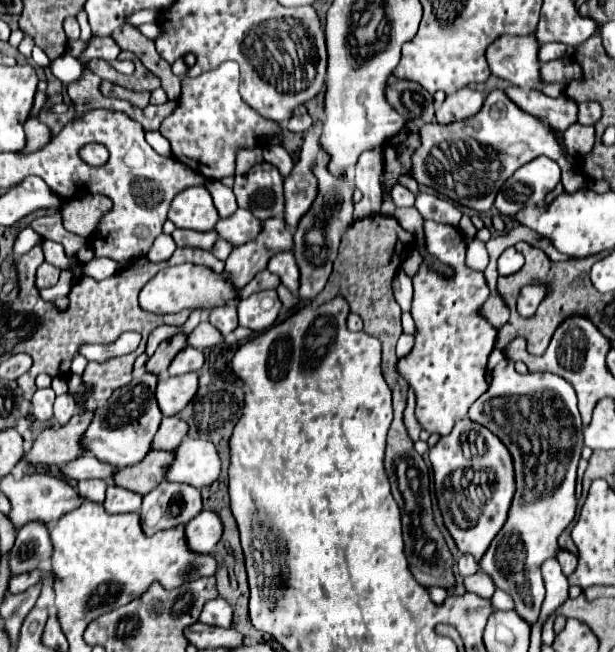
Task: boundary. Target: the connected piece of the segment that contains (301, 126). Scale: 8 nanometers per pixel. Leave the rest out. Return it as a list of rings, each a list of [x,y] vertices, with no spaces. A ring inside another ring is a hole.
[[[309,114],[293,115],[288,123],[289,131],[307,131],[313,125],[312,118]]]

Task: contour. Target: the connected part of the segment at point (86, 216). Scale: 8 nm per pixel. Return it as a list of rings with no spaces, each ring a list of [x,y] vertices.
[[[85,195],[81,199],[71,199],[61,208],[63,226],[67,231],[87,239],[95,231],[99,217],[107,213],[109,207],[113,207],[111,199],[103,195]]]

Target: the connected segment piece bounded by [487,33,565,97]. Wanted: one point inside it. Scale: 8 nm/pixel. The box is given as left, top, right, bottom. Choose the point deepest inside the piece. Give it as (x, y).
(514, 59)

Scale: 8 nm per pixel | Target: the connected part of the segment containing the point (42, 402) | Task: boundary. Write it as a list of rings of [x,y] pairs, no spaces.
[[[37,389],[33,393],[33,415],[39,419],[39,421],[49,421],[53,417],[53,399],[55,399],[55,393],[53,389]]]

